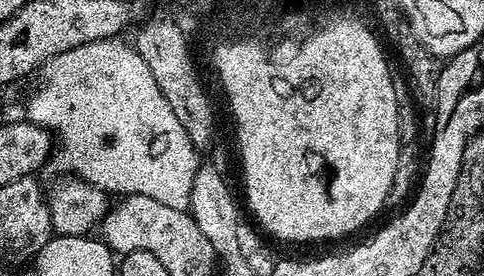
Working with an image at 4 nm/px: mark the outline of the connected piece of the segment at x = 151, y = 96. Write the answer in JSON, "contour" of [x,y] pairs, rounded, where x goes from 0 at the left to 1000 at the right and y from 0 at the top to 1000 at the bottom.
{"contour":[[[236,138],[180,152],[99,217],[81,261],[85,308],[60,362],[56,435],[114,496],[105,594],[126,630],[149,630],[225,703],[281,703],[320,717],[337,746],[388,757],[395,674],[411,605],[409,540],[399,533],[370,428],[362,428],[362,399],[345,384],[345,355],[337,355],[320,268],[304,254],[304,225],[295,225],[273,156],[254,149]]]}

